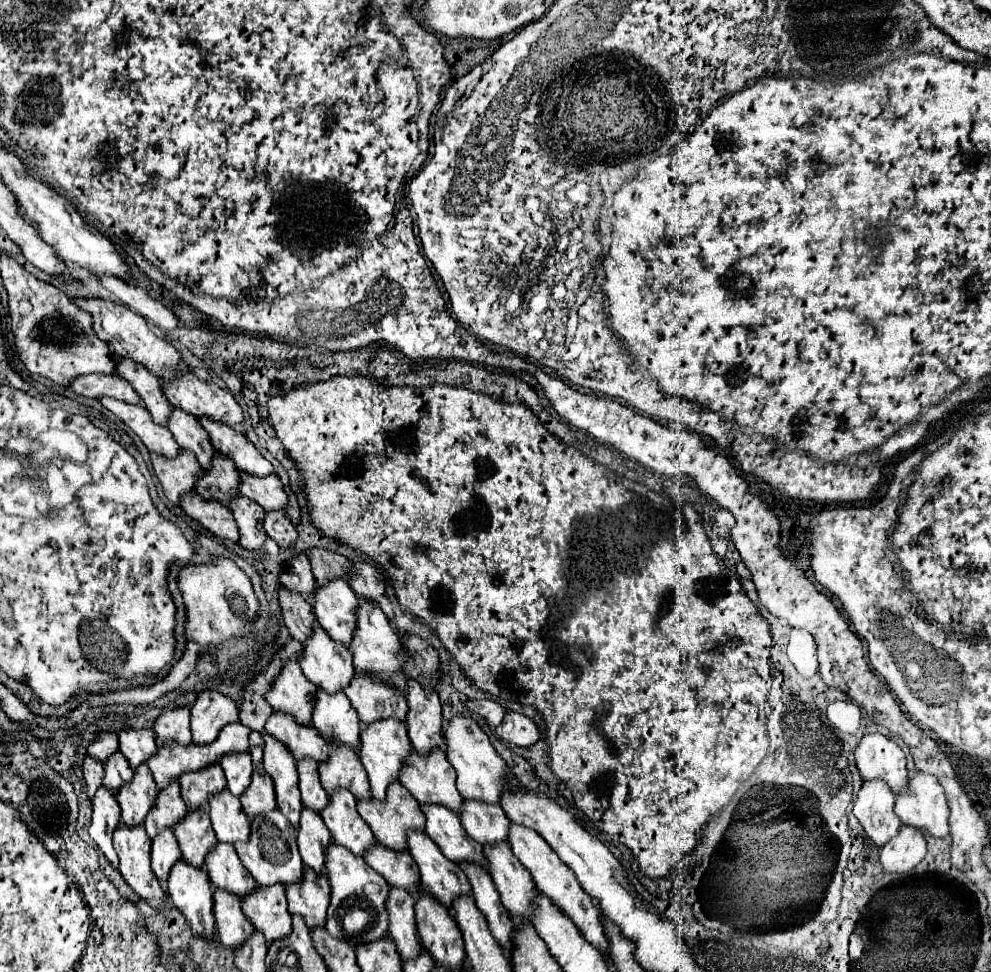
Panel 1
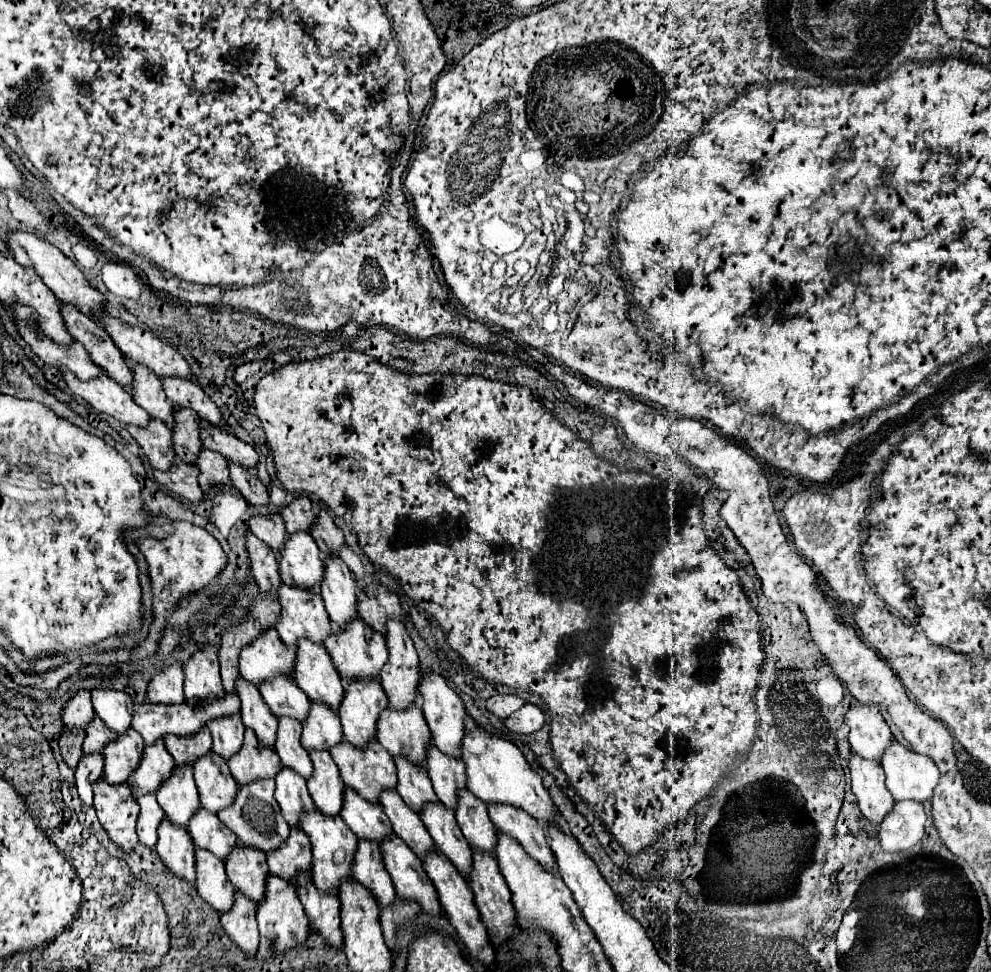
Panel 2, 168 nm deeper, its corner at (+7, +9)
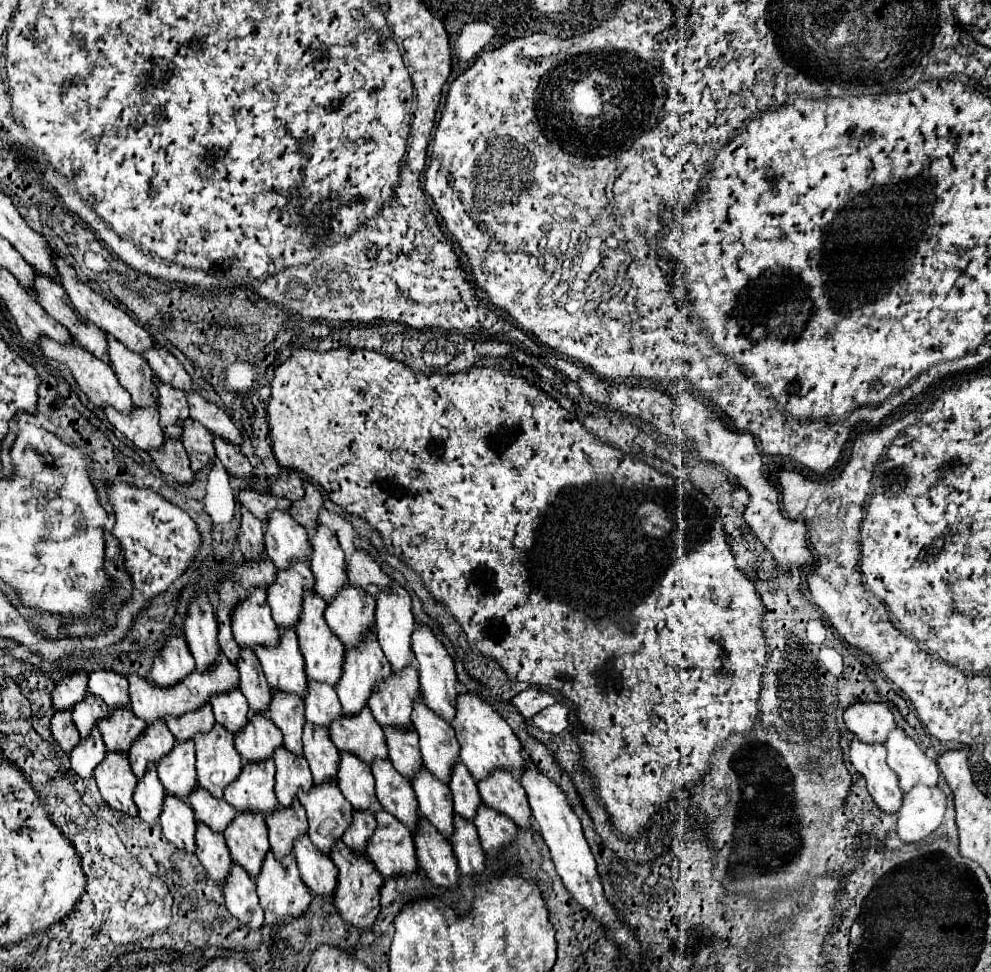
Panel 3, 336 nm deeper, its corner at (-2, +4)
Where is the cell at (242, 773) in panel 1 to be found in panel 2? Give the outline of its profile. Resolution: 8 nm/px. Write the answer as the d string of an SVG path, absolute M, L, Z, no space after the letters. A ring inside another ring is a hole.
M222 716L222 720L210 720L208 724L210 732L212 732L212 750L216 754L220 754L222 758L230 758L232 754L236 754L242 746L242 738L244 738L244 724L240 716Z

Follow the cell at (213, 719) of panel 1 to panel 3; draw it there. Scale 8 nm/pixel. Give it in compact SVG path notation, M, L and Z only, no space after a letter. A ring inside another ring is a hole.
M201 595L187 613L185 619L185 639L191 649L191 655L195 657L197 671L205 673L209 671L221 653L219 641L217 641L217 617L209 603L207 595Z

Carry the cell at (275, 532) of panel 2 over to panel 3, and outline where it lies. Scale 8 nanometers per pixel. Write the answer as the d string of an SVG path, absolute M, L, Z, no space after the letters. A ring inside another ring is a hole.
M241 491L237 497L239 497L241 505L245 509L249 509L251 513L255 513L255 517L263 523L267 523L269 513L273 513L277 509L289 513L289 507L291 507L289 501L283 501L283 499L277 499L277 497L271 497L271 495L263 495L263 493L257 493L257 491Z

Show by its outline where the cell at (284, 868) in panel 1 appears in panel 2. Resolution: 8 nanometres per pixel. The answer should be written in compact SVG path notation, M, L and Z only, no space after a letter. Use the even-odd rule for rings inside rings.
M254 780L254 784L246 784L238 788L238 796L230 808L222 808L218 818L238 836L238 842L244 846L254 846L264 852L278 848L286 838L290 826L282 818L278 802L274 800L274 780Z

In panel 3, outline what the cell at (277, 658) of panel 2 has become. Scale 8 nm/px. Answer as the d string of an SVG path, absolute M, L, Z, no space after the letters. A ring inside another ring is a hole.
M253 589L249 597L233 611L233 635L241 647L277 647L281 641L279 627L267 605L267 591Z

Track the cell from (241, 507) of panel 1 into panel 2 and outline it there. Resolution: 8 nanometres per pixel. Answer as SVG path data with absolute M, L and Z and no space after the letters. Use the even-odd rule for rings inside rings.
M200 448L196 466L200 470L198 482L204 494L218 486L230 486L230 476L228 476L228 462L224 456L218 456L218 452L210 448Z

